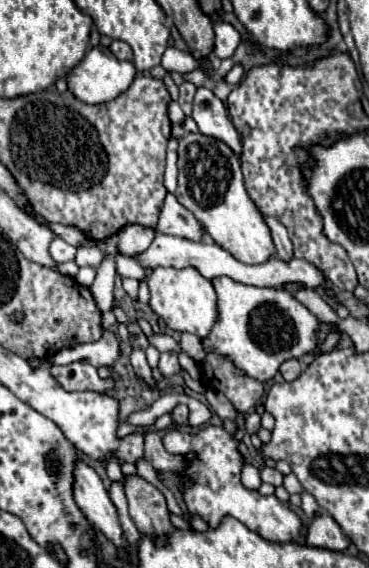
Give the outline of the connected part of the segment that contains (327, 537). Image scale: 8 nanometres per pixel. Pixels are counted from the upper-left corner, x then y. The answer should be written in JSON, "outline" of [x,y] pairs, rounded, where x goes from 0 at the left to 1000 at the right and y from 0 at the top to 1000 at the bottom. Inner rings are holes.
{"outline":[[[870,900],[843,917],[843,928],[832,935],[832,956],[848,963],[935,970],[946,960],[946,949],[924,935],[924,928],[908,921],[908,914],[892,910],[881,900]]]}

